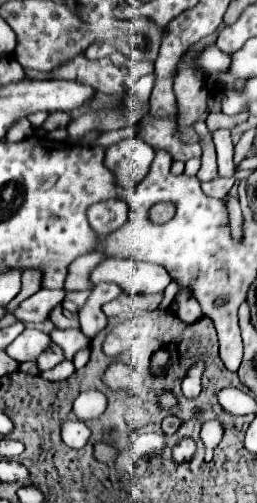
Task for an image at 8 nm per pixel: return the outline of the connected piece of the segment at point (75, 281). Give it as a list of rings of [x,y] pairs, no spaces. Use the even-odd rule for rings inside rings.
[[[96,249],[96,251],[90,251],[88,255],[84,255],[84,257],[76,259],[76,261],[72,261],[70,267],[68,267],[68,277],[66,277],[64,289],[68,289],[68,291],[92,289],[92,285],[88,285],[88,281],[86,281],[86,277],[88,277],[86,273],[88,273],[94,265],[98,265],[98,261],[104,259],[102,255],[104,255],[104,251]]]

